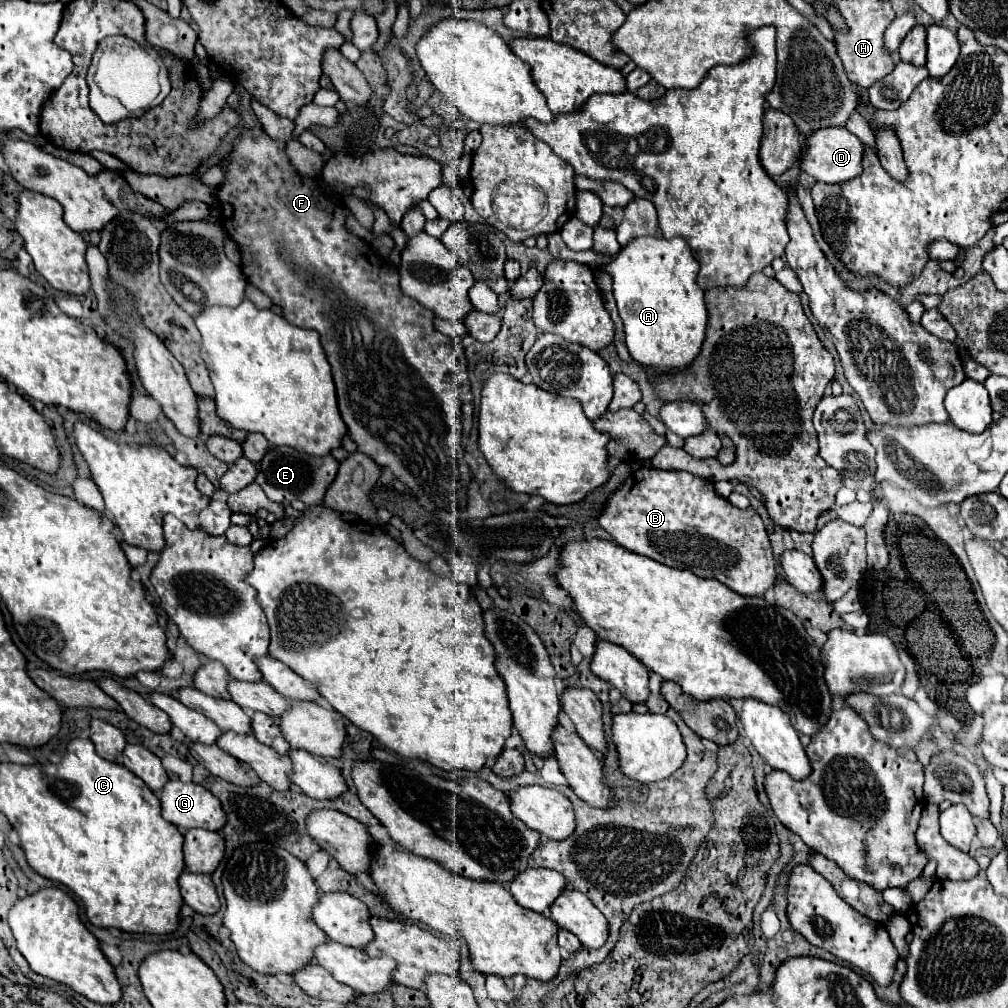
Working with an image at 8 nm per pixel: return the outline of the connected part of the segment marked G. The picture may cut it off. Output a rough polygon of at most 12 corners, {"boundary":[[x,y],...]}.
{"boundary":[[170,779],[162,817],[182,833],[220,831],[224,809],[202,785]]}

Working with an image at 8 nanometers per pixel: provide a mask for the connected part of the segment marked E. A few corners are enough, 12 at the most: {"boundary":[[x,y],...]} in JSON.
{"boundary":[[274,447],[256,483],[270,501],[324,501],[336,479],[332,455]]}

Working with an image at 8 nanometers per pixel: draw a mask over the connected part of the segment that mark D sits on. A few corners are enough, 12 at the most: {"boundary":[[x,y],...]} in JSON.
{"boundary":[[846,127],[812,131],[800,171],[842,183],[862,173],[862,141]]}

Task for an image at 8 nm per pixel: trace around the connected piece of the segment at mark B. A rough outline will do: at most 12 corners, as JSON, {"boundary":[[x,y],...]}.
{"boundary":[[642,467],[598,521],[620,547],[738,595],[770,539],[692,473]]}

